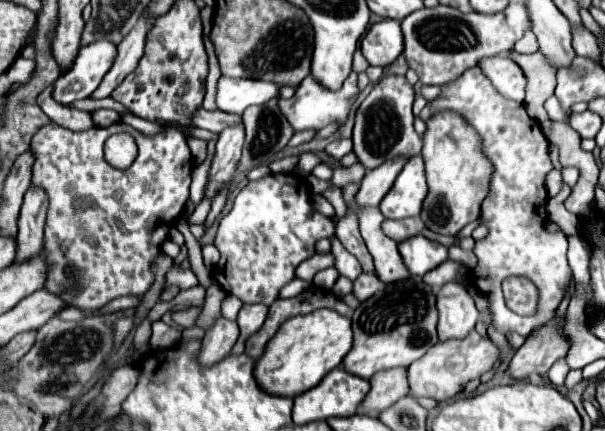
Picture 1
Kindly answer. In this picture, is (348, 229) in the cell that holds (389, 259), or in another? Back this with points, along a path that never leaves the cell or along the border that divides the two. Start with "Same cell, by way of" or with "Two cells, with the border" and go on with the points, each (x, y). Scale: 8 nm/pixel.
Two cells, with the border (347, 207), (350, 207), (357, 214), (359, 220), (359, 229), (362, 238), (366, 243), (368, 252), (372, 255), (373, 263), (375, 266), (375, 273)

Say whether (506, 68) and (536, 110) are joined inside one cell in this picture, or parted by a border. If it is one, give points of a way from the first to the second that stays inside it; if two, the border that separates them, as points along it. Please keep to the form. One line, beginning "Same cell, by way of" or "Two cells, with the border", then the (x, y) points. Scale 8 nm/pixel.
Two cells, with the border (509, 54), (510, 58), (516, 61), (516, 64), (518, 64), (518, 66), (522, 68), (524, 74), (527, 76), (527, 92), (523, 103)

